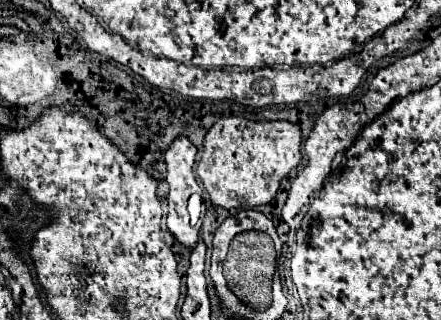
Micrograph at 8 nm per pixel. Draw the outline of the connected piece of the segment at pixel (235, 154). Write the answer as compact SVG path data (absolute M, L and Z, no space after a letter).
M227 117L219 119L205 135L203 155L197 165L197 175L201 177L209 199L225 209L237 209L245 203L245 209L269 203L283 177L287 177L301 163L301 127L289 121L251 121L245 117Z

